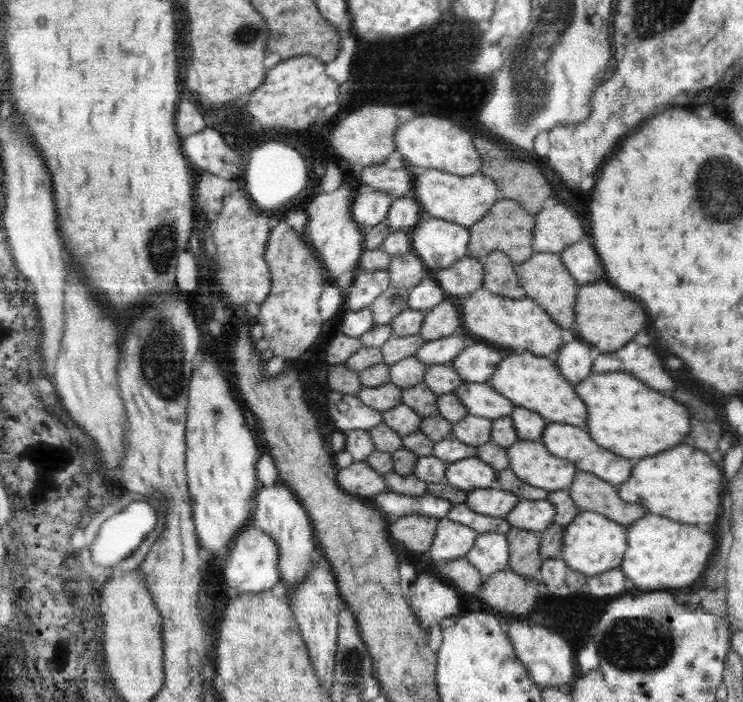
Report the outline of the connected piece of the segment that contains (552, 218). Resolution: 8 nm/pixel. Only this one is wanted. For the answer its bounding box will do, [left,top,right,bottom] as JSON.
[533,203,584,254]

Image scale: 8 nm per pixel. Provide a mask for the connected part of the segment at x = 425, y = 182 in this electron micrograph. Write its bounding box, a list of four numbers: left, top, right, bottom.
[409,165,502,228]

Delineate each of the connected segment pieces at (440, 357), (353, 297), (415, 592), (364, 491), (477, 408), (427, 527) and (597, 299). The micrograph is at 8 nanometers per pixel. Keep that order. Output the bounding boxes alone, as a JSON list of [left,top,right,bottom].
[[413,334,468,366],[344,270,391,311],[408,572,460,632],[336,460,387,499],[454,383,516,420],[389,514,440,555],[574,282,646,353]]

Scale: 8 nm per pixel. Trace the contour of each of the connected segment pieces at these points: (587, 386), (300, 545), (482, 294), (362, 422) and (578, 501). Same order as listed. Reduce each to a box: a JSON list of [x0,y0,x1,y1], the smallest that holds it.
[[574,372,690,461],[252,480,318,590],[456,288,565,358],[327,391,384,432],[564,471,648,525]]

